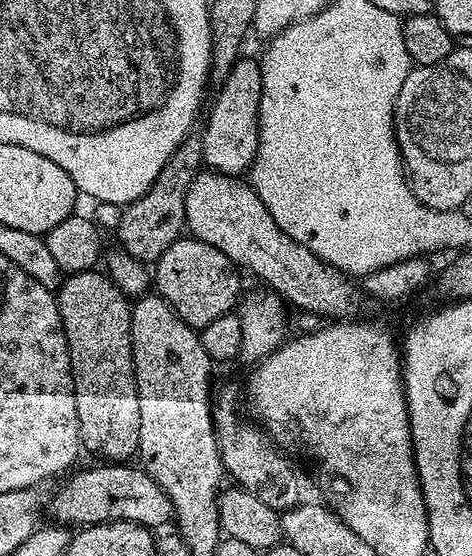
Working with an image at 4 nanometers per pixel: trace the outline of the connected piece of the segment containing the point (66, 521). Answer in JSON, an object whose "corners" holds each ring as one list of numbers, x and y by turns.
{"corners":[[134,464,94,465,98,466,82,470,79,474,71,473,65,479,67,482,55,494,53,491,52,506,54,502,53,521,55,523,67,528,81,528,83,526,95,526,101,522,131,522,147,528,155,528,154,526,162,526,166,521,169,523,173,519,174,509,172,508,172,500,168,500,168,496,160,488,160,484,156,484,156,480,152,480,152,476,148,476,145,470]]}

